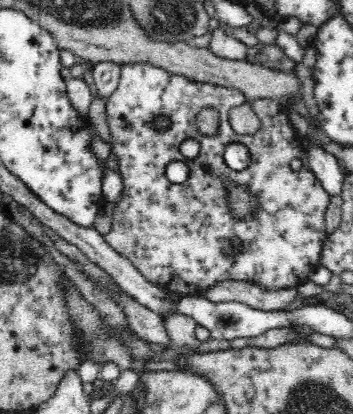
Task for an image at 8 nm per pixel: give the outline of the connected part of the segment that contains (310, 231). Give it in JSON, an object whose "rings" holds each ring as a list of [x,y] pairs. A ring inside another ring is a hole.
{"rings":[[[139,63],[123,64],[117,90],[106,99],[106,114],[111,135],[111,148],[119,158],[120,174],[124,182],[124,197],[114,210],[112,229],[107,234],[104,234],[104,239],[111,248],[114,248],[123,258],[126,258],[149,282],[159,286],[159,288],[164,291],[171,291],[176,294],[181,294],[181,296],[200,296],[206,288],[219,284],[220,280],[251,282],[265,292],[275,292],[275,290],[293,287],[297,289],[300,284],[308,280],[309,274],[315,272],[319,266],[322,266],[320,258],[323,243],[327,240],[328,236],[327,231],[325,231],[327,230],[325,227],[325,214],[327,214],[327,210],[329,210],[331,195],[329,191],[325,190],[325,187],[321,185],[321,181],[309,168],[307,152],[303,151],[301,142],[297,140],[298,137],[295,136],[295,130],[291,127],[287,112],[283,108],[280,110],[277,110],[277,108],[253,108],[255,116],[259,121],[257,132],[253,134],[239,134],[233,130],[228,119],[228,110],[240,104],[247,104],[247,100],[248,98],[240,90],[235,88],[217,86],[211,83],[192,82],[189,78],[179,76],[178,74],[169,74],[157,66]],[[205,108],[214,108],[218,114],[218,125],[212,135],[209,135],[209,133],[201,133],[199,127],[197,127],[197,116],[201,114]],[[155,115],[169,115],[169,117],[173,119],[171,130],[167,130],[167,132],[156,132],[155,130],[155,132],[153,132],[150,129],[150,124]],[[185,138],[195,138],[195,140],[198,140],[201,144],[201,154],[195,160],[188,161],[179,153],[179,145]],[[229,144],[243,144],[243,147],[249,151],[249,164],[245,170],[235,170],[225,161],[225,152]],[[171,162],[183,162],[187,166],[188,176],[184,182],[173,183],[167,177],[165,170]],[[219,173],[227,175],[228,181],[232,182],[234,186],[238,186],[238,188],[242,188],[242,190],[246,190],[248,194],[254,196],[256,207],[247,219],[235,217],[233,209],[228,206],[227,196],[229,196],[229,189],[227,189],[227,186],[225,186],[223,182],[218,180]]]}

